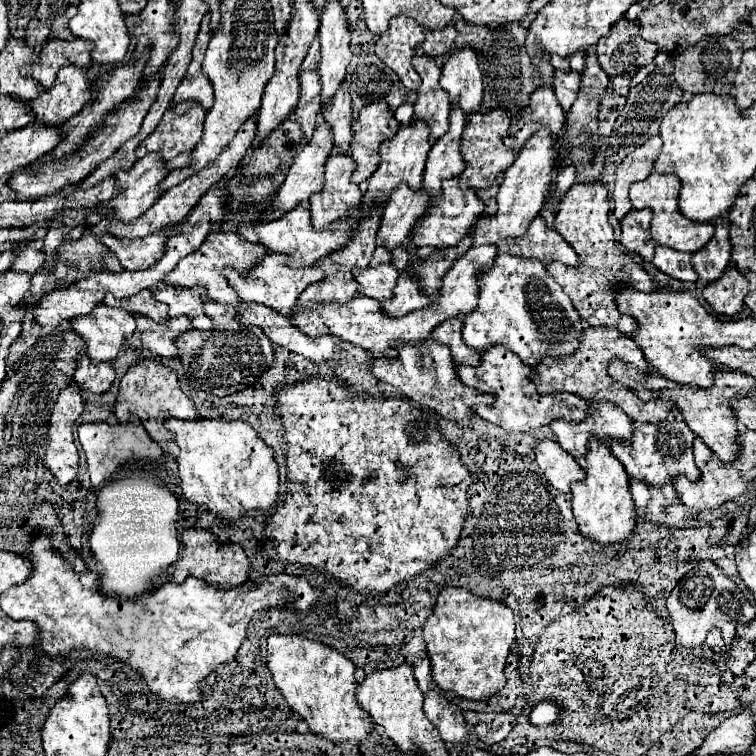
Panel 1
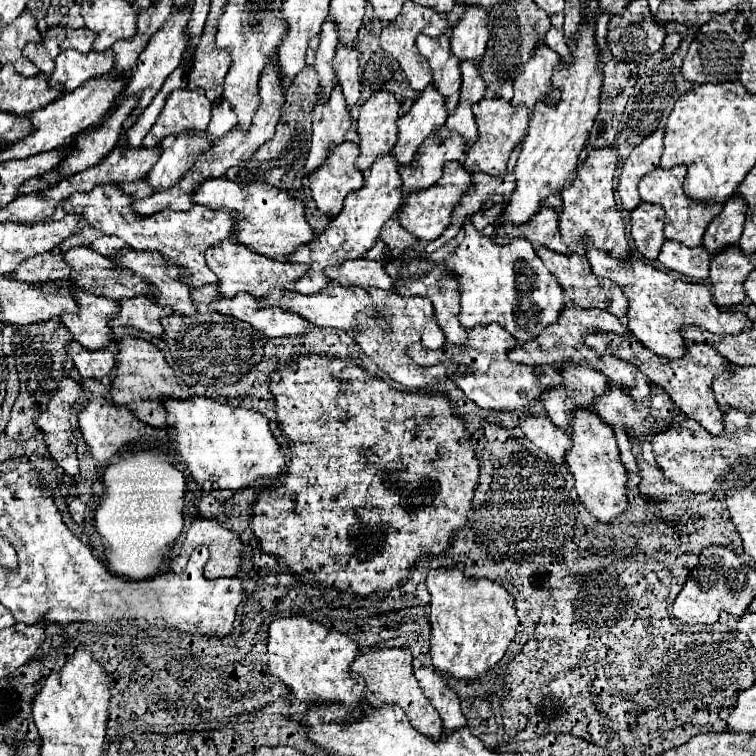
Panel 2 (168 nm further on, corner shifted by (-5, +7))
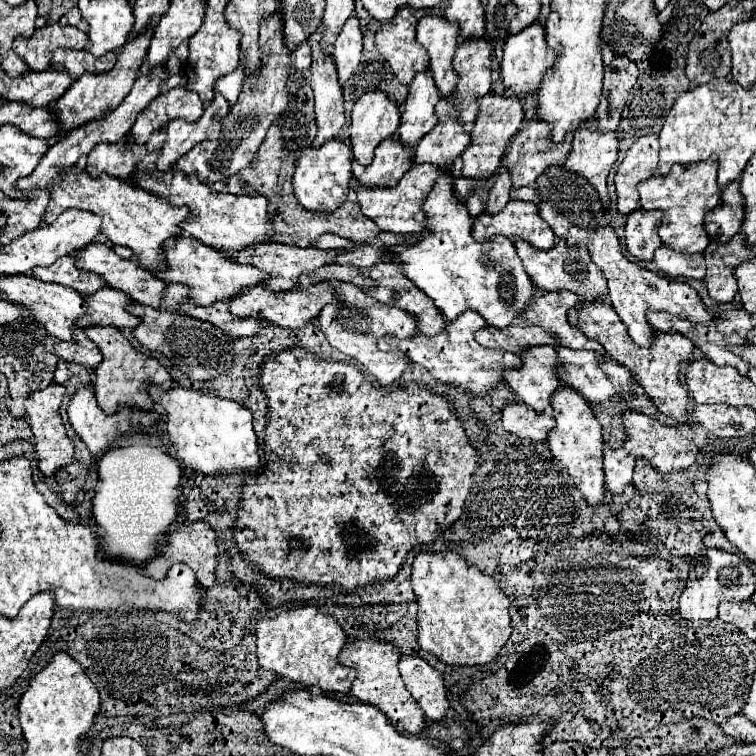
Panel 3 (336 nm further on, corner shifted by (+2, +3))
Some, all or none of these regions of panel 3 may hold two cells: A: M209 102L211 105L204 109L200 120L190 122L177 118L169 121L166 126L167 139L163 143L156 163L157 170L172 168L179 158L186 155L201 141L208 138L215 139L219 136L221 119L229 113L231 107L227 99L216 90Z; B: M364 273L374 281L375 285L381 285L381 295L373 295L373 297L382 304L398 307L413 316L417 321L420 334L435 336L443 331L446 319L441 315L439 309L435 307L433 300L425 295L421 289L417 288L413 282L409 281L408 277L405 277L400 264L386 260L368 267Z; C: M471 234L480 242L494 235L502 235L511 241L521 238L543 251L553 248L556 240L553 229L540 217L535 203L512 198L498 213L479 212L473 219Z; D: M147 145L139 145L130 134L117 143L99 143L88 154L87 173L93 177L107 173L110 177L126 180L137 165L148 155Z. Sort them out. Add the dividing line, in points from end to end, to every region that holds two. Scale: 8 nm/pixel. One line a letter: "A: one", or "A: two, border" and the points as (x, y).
A: one
B: one
C: one
D: one

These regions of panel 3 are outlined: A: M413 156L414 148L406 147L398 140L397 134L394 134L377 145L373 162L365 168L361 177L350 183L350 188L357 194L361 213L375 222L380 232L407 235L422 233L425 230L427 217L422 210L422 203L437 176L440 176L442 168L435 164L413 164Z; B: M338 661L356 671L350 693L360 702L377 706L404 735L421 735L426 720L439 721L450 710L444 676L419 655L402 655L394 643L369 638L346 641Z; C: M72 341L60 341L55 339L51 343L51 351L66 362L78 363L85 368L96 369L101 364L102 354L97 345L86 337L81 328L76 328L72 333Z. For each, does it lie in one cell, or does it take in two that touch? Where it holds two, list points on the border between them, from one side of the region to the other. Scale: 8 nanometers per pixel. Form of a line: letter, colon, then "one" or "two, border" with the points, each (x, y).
A: two, border (414, 164), (391, 186), (365, 185), (353, 180)
B: two, border (402, 655), (397, 662), (398, 672), (404, 687), (414, 698), (426, 719)
C: one

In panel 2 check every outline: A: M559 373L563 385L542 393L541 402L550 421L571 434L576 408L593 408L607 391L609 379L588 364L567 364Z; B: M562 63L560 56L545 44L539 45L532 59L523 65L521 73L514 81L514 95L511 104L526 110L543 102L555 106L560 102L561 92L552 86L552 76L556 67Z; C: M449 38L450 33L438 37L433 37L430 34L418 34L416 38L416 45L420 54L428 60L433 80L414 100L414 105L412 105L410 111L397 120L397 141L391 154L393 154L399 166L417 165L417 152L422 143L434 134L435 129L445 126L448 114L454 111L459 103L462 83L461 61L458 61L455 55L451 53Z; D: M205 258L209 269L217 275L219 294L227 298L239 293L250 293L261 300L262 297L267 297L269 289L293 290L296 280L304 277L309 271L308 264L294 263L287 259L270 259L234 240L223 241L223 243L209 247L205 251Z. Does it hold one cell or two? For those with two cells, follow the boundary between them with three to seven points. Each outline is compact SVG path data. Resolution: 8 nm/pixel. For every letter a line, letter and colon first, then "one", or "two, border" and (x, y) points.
A: one
B: one
C: two, border (430, 84), (443, 98), (445, 110), (449, 113)
D: one

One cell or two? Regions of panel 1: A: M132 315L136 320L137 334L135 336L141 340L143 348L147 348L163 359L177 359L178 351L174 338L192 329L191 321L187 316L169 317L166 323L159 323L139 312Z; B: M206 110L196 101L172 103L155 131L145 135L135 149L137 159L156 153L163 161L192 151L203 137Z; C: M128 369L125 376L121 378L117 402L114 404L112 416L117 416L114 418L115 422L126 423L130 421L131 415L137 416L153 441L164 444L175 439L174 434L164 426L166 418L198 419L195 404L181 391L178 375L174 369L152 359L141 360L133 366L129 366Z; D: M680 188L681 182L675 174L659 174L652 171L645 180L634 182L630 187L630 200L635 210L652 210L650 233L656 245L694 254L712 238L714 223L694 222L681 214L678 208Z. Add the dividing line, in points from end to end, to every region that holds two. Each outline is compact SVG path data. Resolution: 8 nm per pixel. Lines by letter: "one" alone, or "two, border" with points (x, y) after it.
A: one
B: one
C: one
D: one

